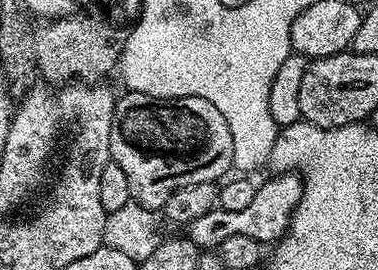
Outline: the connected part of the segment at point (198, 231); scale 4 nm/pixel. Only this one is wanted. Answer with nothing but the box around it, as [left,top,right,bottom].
[186,173,303,249]

